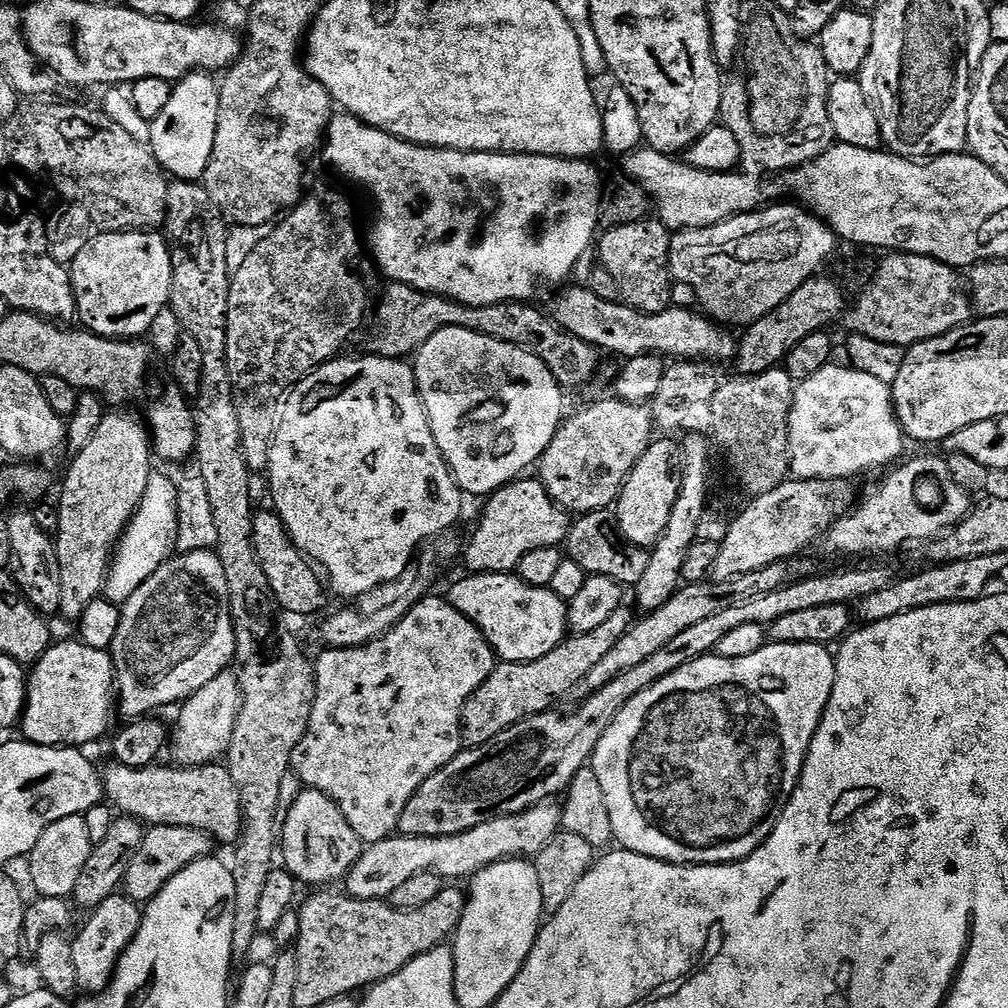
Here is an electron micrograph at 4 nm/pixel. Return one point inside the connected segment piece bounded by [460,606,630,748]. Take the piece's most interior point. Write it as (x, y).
(515, 692)

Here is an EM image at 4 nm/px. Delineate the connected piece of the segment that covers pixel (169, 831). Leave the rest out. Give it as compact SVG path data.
M165 824L149 827L145 831L138 854L134 854L134 862L130 862L130 870L126 870L126 878L122 885L123 895L141 906L147 905L148 901L156 897L179 872L186 870L186 866L190 866L195 860L211 857L212 847L212 837L202 830Z

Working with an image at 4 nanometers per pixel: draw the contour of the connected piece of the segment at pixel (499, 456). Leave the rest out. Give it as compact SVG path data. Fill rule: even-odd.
M443 328L415 353L414 367L420 400L424 404L434 438L442 450L444 461L455 470L456 482L465 493L491 494L509 483L510 475L506 469L500 468L497 472L484 472L480 480L476 480L475 470L460 468L463 464L471 460L488 460L491 456L496 460L504 460L509 456L516 474L523 473L520 471L530 467L532 460L539 461L543 457L562 427L562 417L565 415L562 385L527 348L519 348L517 344L500 340L496 336L486 336L483 332L474 332L471 328Z

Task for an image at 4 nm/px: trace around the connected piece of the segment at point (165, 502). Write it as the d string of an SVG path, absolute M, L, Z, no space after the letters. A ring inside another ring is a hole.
M154 474L146 488L146 494L138 506L123 539L114 553L106 585L106 598L111 604L123 606L147 580L155 577L158 569L177 551L178 524L180 522L176 497L177 485L166 477Z

